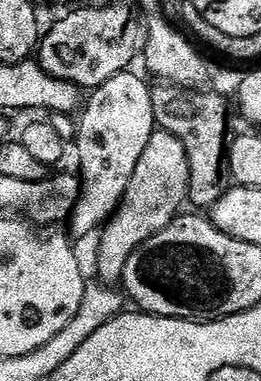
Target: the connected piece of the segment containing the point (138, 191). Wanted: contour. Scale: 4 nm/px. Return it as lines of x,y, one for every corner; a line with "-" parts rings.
157,130
150,137
142,158
130,177
130,185
115,215
99,232
100,244
96,247
95,278
103,284
116,285
123,280
126,261
142,244
150,241
154,233
162,233
185,210
190,185
190,161
186,149
174,133

